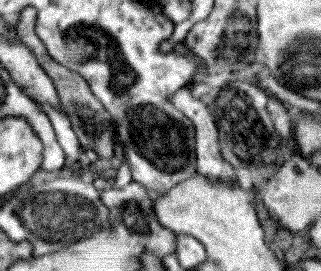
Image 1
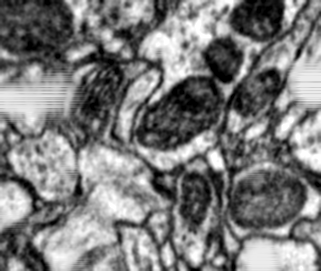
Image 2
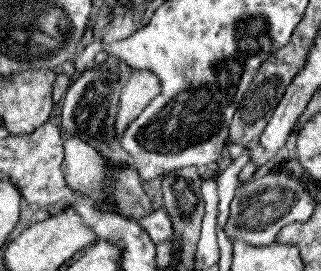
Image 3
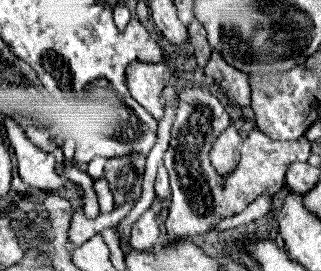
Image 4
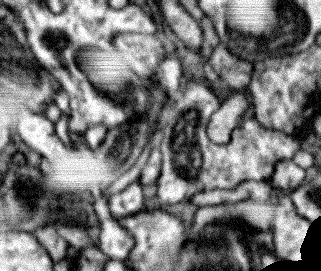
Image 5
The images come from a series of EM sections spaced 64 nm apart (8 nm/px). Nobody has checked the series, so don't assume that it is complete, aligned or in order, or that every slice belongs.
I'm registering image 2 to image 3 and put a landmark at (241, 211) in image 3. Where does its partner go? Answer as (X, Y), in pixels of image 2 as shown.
(245, 201)

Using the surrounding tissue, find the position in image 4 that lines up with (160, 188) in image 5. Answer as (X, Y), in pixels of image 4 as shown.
(172, 212)

